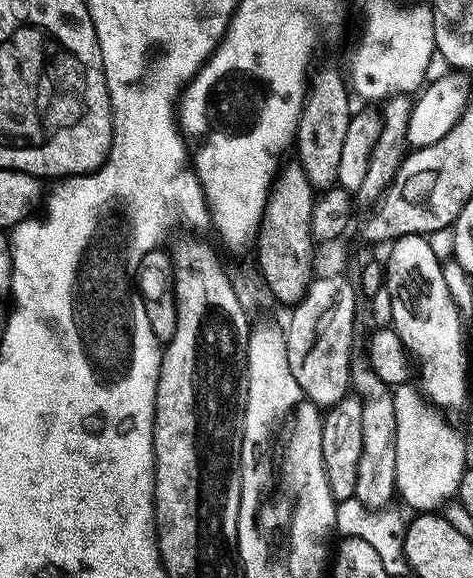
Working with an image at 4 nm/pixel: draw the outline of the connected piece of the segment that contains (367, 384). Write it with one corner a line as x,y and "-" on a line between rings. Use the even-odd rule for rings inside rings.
369,367
351,368
350,382
353,392
362,401
364,447
357,468
354,497
368,509
385,509
395,500
396,483
396,415
391,388

